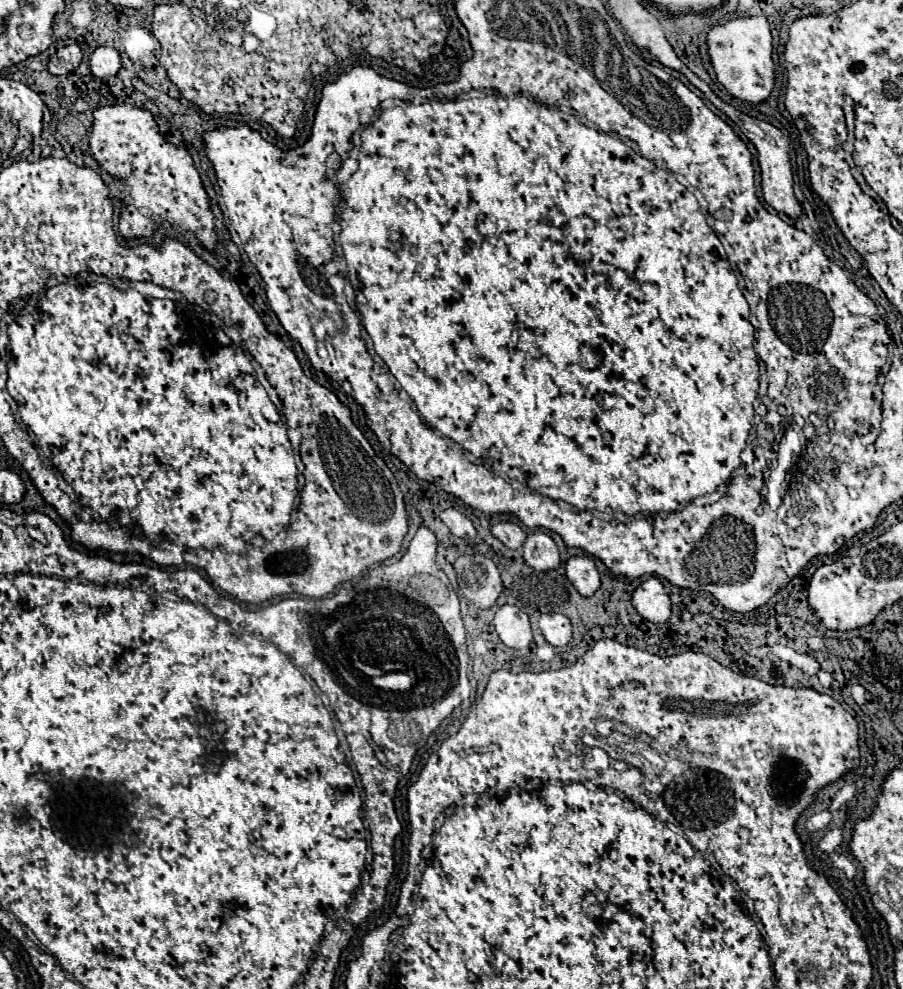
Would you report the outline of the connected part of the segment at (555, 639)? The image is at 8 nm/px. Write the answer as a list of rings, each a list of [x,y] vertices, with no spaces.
[[[543,614],[539,630],[551,646],[567,646],[571,640],[571,622],[563,614]]]

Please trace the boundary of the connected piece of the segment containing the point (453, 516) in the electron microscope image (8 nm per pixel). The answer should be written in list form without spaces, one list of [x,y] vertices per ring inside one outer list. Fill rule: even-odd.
[[[447,508],[441,512],[441,522],[451,530],[451,534],[461,536],[461,538],[475,538],[475,526],[471,524],[469,518],[465,518],[461,512],[457,512],[455,508]]]

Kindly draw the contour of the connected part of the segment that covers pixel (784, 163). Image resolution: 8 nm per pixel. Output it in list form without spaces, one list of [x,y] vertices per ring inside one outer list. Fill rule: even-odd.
[[[747,132],[747,138],[757,148],[757,160],[761,168],[761,188],[763,198],[777,212],[787,214],[789,218],[801,216],[801,204],[793,194],[793,172],[785,144],[769,144],[761,136]]]

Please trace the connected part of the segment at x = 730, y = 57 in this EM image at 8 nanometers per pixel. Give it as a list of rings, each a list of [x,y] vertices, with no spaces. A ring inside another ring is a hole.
[[[765,16],[737,18],[723,26],[711,28],[711,32],[707,34],[707,46],[717,80],[727,88],[731,96],[753,104],[769,98],[775,82],[775,64],[771,58],[773,38]]]

